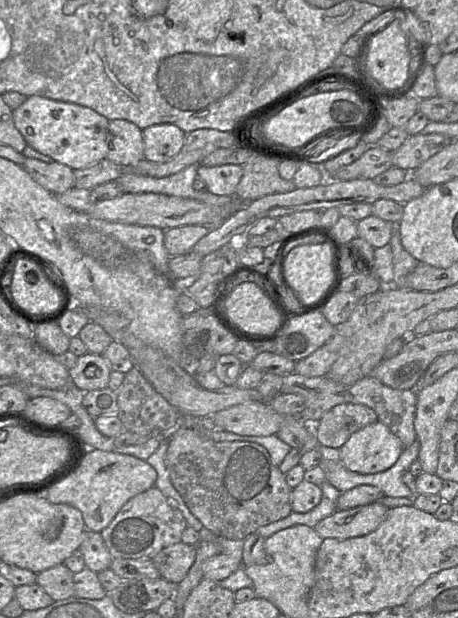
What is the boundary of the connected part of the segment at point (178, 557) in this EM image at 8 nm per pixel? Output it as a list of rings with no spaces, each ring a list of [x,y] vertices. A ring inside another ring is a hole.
[[[179,542],[162,549],[152,558],[160,577],[174,586],[188,574],[196,559],[196,546]]]

